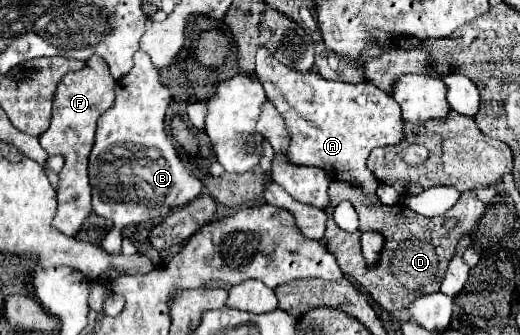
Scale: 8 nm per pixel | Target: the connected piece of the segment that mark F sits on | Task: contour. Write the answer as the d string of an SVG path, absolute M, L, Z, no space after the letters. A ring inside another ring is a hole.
M98 55L86 59L86 65L74 73L68 73L56 87L52 103L52 123L46 133L40 135L40 145L48 155L62 155L64 167L58 173L58 211L52 219L52 227L60 233L74 237L82 221L90 215L90 183L88 183L88 155L94 145L96 121L102 111L108 111L114 101L116 81L108 73L106 61Z

